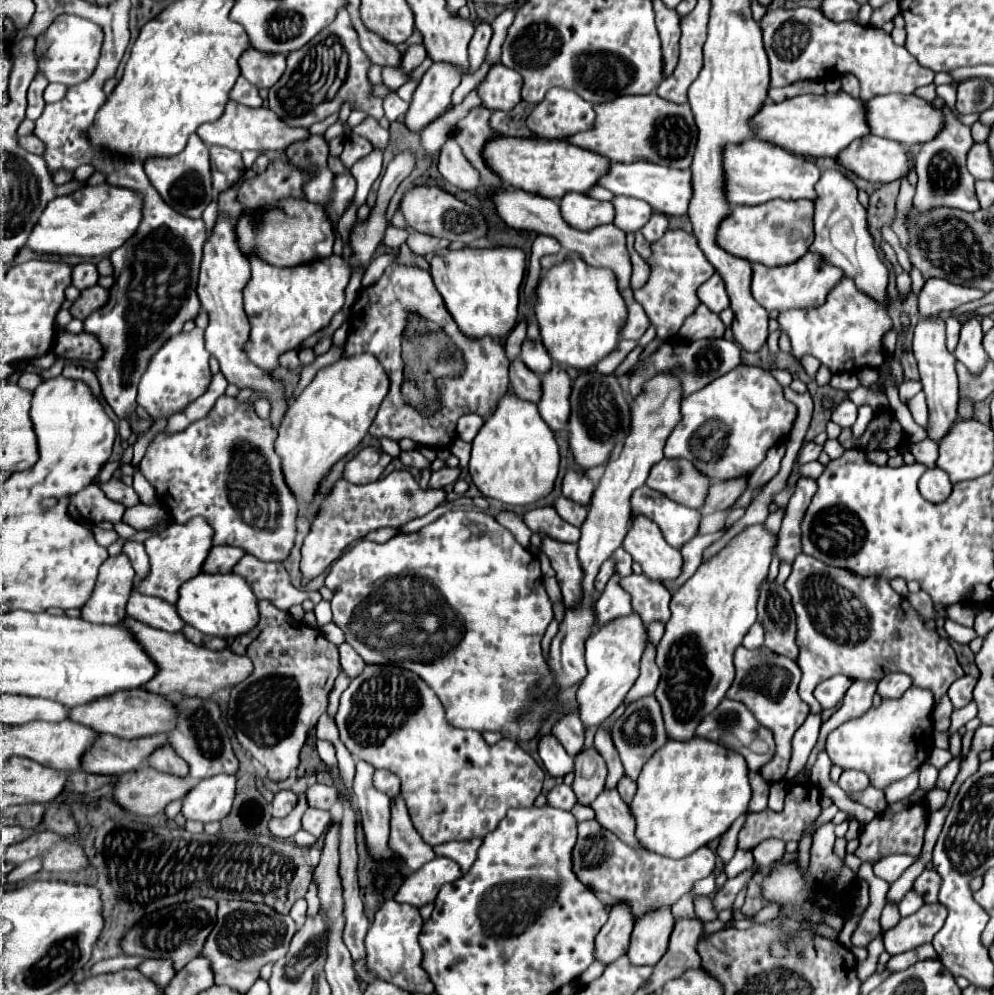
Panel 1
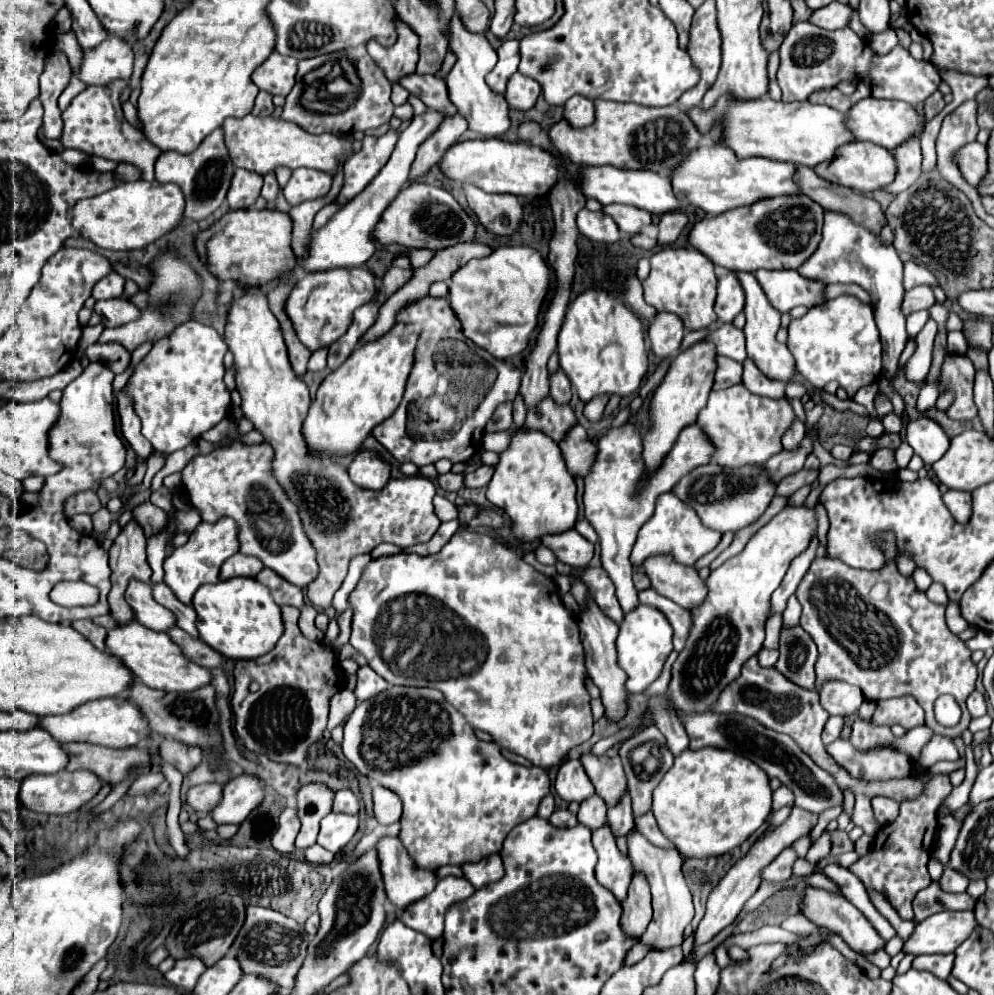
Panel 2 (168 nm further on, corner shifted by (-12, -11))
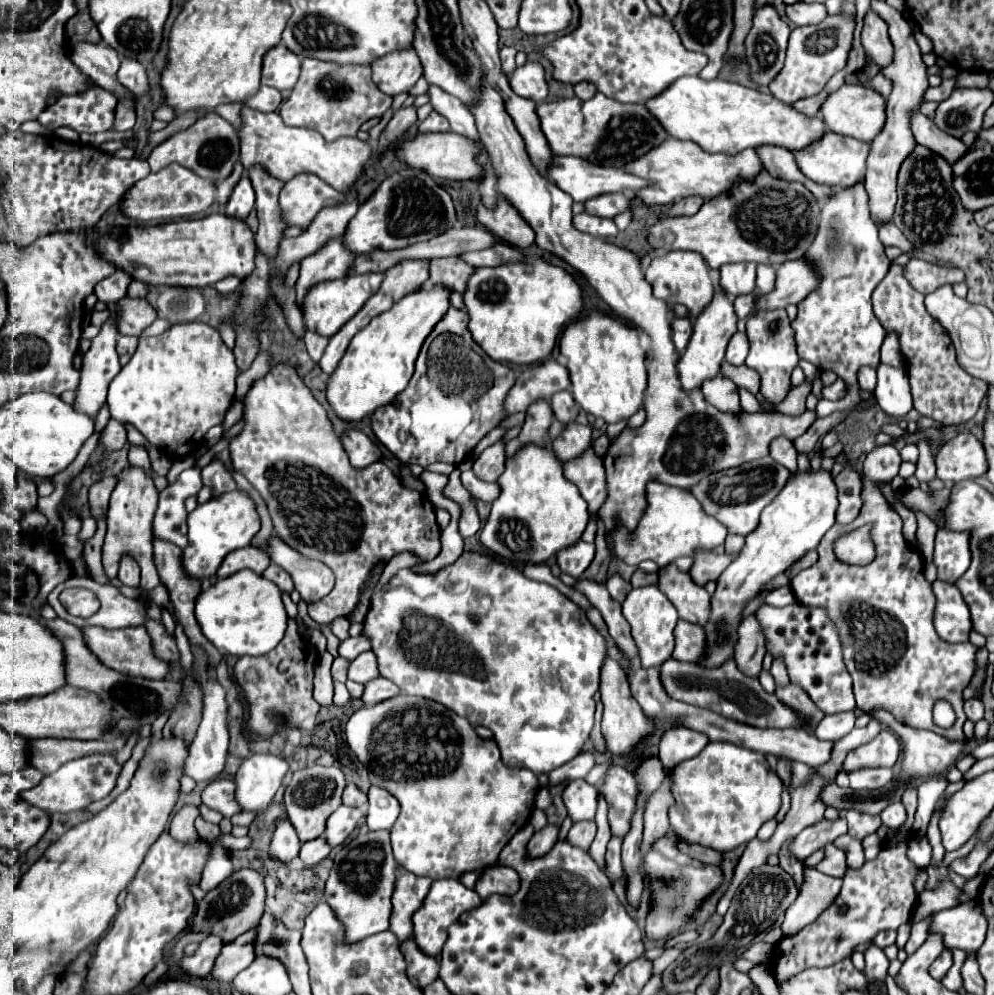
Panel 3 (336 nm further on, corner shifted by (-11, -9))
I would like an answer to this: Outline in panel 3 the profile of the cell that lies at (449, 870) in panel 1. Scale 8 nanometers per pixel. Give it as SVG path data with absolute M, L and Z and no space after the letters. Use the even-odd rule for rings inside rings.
M445 878L445 880L441 880L441 882L433 882L431 884L431 890L429 890L429 894L427 894L427 898L425 898L425 902L423 902L423 906L421 906L421 910L417 910L415 914L413 914L413 936L415 936L415 942L417 942L417 946L425 952L425 954L429 954L429 956L437 956L439 952L441 952L441 948L443 948L443 944L445 944L445 938L447 938L447 928L453 924L453 922L457 922L457 918L463 914L463 912L467 912L467 910L471 910L471 908L475 908L475 906L479 906L481 904L481 898L479 898L479 894L477 892L473 892L471 888L465 888L459 880L455 880L455 878Z

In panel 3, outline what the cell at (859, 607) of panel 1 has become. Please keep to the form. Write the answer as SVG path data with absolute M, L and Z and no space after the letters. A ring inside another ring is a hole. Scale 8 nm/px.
M893 444L887 446L879 446L873 452L867 454L865 462L863 462L863 482L865 482L865 510L861 510L861 514L849 524L851 532L871 524L871 542L875 546L875 560L867 566L851 566L841 562L835 556L835 542L845 534L845 526L833 526L829 530L829 534L825 534L825 538L821 538L819 542L819 560L799 572L793 580L791 580L791 588L793 594L797 598L799 604L809 606L809 608L821 608L825 610L825 614L829 616L829 620L837 626L837 634L843 646L843 660L847 666L847 672L853 678L853 690L855 690L855 700L857 700L857 708L861 712L873 712L877 708L885 708L889 710L899 722L905 722L913 728L925 728L925 730L933 730L937 734L941 734L943 738L947 738L949 742L965 742L965 734L963 734L963 724L967 720L965 712L963 712L963 690L967 688L967 684L971 682L971 676L975 672L977 666L977 646L973 646L971 642L959 642L959 644L951 644L939 638L939 634L935 632L933 626L933 614L935 614L935 594L931 584L925 580L923 576L923 558L919 554L919 550L913 550L911 546L905 544L905 538L901 534L903 522L901 516L893 510L893 506L885 500L883 492L877 488L877 482L889 484L901 466L901 456L897 452L897 448ZM945 698L953 704L957 720L953 724L953 728L945 730L939 728L933 718L931 718L931 710L935 700Z

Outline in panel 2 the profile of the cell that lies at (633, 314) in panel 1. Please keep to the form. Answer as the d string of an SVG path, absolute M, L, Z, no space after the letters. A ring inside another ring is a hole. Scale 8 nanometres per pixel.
M660 312L656 316L656 322L648 328L648 340L650 348L660 358L672 358L680 352L680 344L684 338L684 324L674 316Z

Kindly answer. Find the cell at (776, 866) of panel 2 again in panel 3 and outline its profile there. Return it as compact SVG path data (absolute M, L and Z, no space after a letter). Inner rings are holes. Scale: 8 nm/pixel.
M823 818L821 824L809 826L809 830L803 830L797 838L793 838L793 842L789 844L789 854L799 862L803 862L809 854L823 848L827 842L833 842L837 836L845 832L847 832L845 818L837 818L835 822Z

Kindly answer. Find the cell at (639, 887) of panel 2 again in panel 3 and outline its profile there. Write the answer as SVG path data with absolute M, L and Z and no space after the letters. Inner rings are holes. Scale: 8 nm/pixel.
M669 778L663 782L661 790L657 790L657 794L651 794L649 798L649 806L645 808L645 832L643 832L643 840L639 846L639 854L641 858L645 858L653 844L667 836L669 828L669 820L667 820L667 810L673 804L673 796L669 794Z

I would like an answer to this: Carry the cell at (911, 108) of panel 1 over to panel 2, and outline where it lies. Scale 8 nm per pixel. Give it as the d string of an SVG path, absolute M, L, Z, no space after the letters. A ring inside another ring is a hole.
M868 96L868 98L858 100L846 112L846 128L850 128L850 132L854 132L856 140L868 140L868 142L874 142L888 150L896 148L910 136L918 134L920 126L922 126L922 118L916 114L916 110L900 100L878 100L878 98Z

